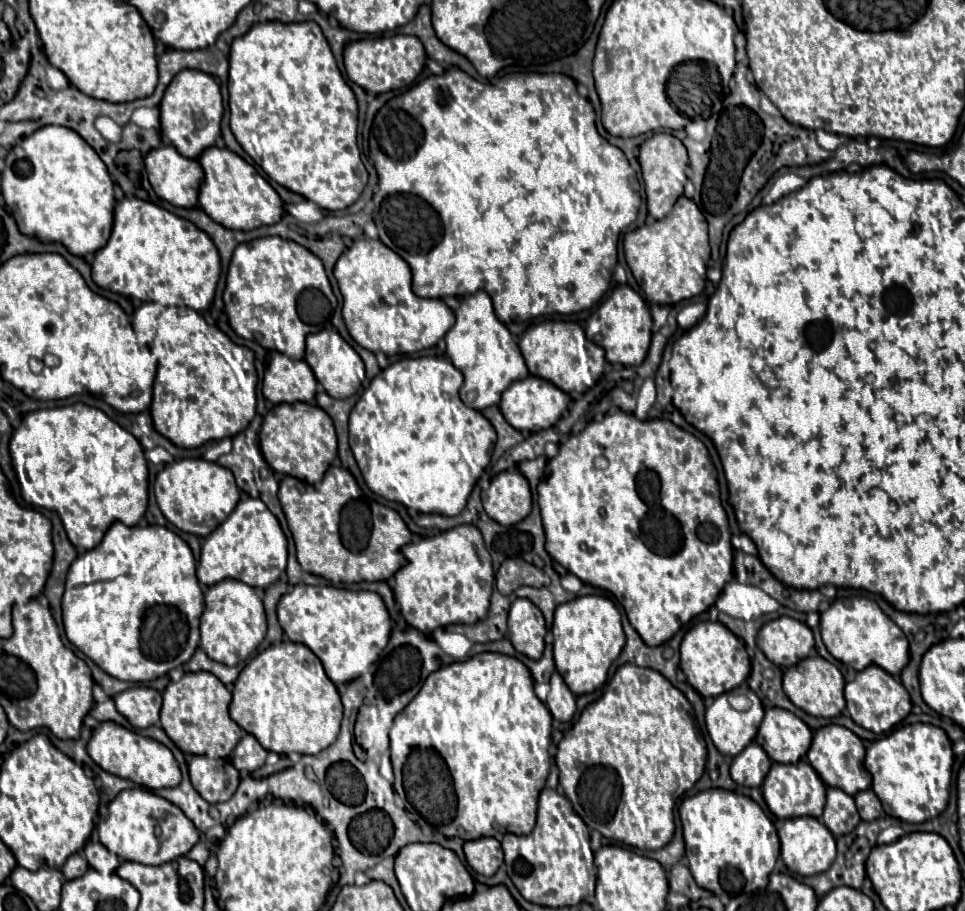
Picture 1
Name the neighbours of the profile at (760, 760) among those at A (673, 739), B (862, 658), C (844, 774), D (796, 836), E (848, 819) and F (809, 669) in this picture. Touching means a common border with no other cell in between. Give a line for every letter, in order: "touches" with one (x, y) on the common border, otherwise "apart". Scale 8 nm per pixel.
A: apart
B: apart
C: apart
D: apart
E: apart
F: apart

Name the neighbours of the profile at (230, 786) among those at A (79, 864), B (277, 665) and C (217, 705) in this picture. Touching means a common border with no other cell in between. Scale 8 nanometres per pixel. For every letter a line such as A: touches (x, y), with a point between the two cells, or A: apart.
A: apart
B: apart
C: touches (208, 757)

